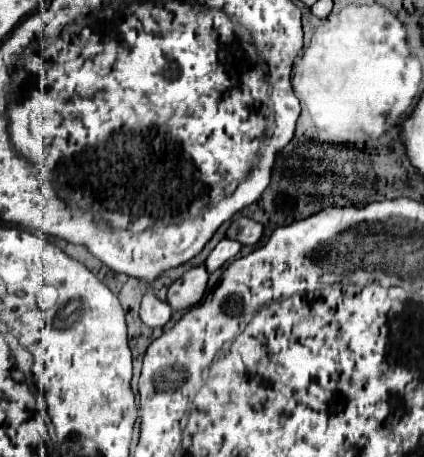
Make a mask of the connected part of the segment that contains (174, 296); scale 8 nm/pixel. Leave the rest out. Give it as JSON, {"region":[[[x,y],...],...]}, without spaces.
{"region":[[[204,265],[192,267],[190,271],[186,271],[178,281],[174,281],[168,287],[168,305],[178,311],[178,309],[188,309],[192,305],[196,305],[206,289],[208,283],[208,273]]]}

